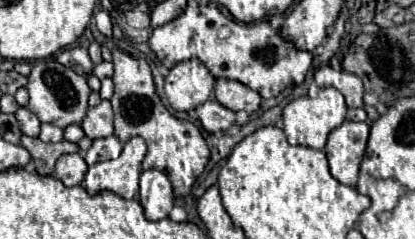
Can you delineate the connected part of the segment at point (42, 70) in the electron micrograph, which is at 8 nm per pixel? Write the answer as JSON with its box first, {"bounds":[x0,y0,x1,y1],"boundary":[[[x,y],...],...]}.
{"bounds":[27,58,91,126],"boundary":[[[47,58],[47,60],[39,60],[33,66],[29,74],[29,82],[27,82],[27,92],[29,92],[27,108],[35,112],[41,122],[69,126],[69,124],[79,124],[83,120],[87,112],[87,98],[91,90],[87,86],[85,76],[79,76],[71,68],[65,68],[53,58]]]}

